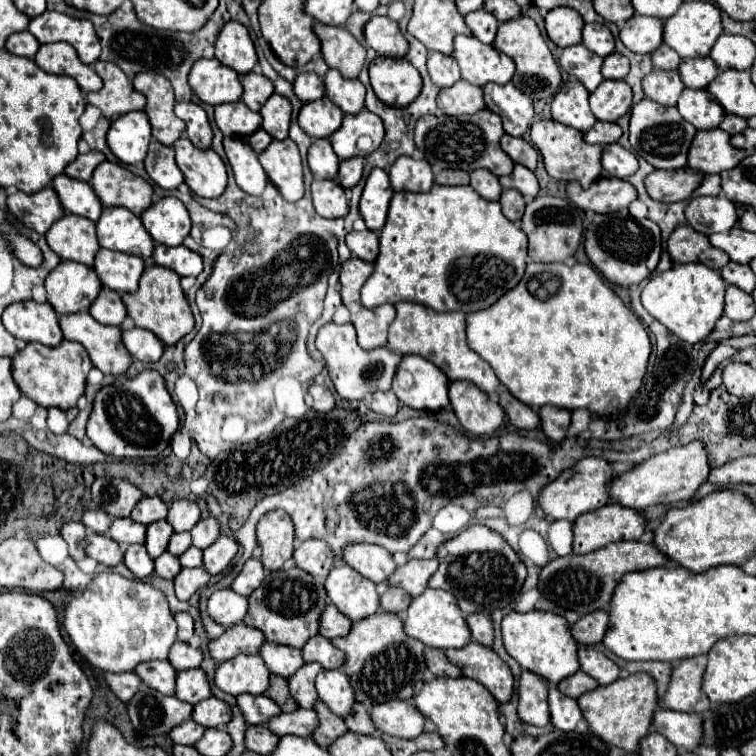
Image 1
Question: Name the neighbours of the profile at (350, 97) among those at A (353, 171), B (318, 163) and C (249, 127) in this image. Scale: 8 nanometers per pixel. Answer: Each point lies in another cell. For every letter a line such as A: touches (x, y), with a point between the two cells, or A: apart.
A: apart
B: apart
C: apart

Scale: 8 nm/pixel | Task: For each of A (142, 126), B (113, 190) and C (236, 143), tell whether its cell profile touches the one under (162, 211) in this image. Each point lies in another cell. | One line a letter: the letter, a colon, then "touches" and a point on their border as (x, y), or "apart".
A: apart
B: touches (146, 208)
C: apart

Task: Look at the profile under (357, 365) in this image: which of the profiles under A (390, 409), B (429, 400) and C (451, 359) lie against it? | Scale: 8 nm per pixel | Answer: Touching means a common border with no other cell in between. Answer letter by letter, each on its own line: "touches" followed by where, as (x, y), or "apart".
A: touches (379, 390)
B: touches (395, 373)
C: touches (394, 351)

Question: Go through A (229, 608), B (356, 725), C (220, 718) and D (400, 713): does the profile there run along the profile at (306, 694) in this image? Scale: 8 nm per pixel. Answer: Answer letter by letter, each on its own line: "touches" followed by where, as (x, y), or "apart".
A: apart
B: apart
C: apart
D: apart

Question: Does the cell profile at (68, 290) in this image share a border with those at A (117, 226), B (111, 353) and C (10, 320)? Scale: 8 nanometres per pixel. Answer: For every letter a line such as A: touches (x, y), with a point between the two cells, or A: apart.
A: apart
B: touches (73, 312)
C: touches (53, 308)

